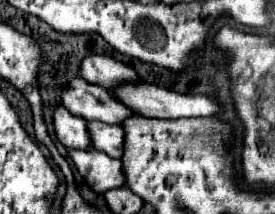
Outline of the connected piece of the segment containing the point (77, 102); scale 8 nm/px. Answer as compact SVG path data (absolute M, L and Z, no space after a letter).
M76 77L66 87L62 95L62 105L70 113L82 115L88 121L102 121L102 123L112 123L112 125L122 125L128 117L134 115L134 111L126 107L110 91L100 89L98 85L92 85L84 81L82 77Z

